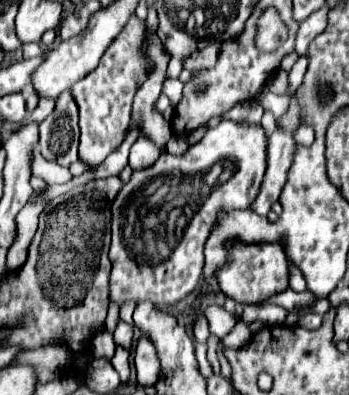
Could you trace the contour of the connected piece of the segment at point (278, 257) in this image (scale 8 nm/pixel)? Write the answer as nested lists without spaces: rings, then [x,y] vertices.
[[[230,243],[230,259],[226,259],[226,267],[218,269],[214,277],[226,297],[258,305],[288,287],[288,261],[280,243]]]

